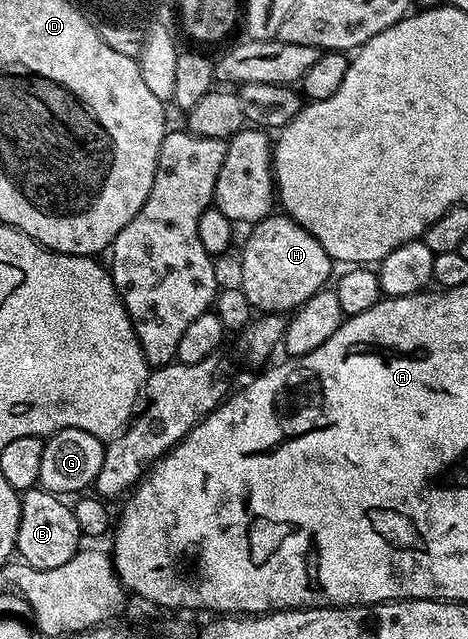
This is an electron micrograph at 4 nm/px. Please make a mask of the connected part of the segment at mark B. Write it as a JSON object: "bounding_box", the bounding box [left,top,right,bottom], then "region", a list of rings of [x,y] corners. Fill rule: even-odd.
{"bounding_box":[16,488,83,570],"region":[[[40,488],[27,490],[21,494],[16,553],[19,558],[21,554],[20,561],[24,565],[36,570],[59,568],[77,555],[82,542],[83,535],[79,524],[75,524],[72,505],[64,497]]]}

